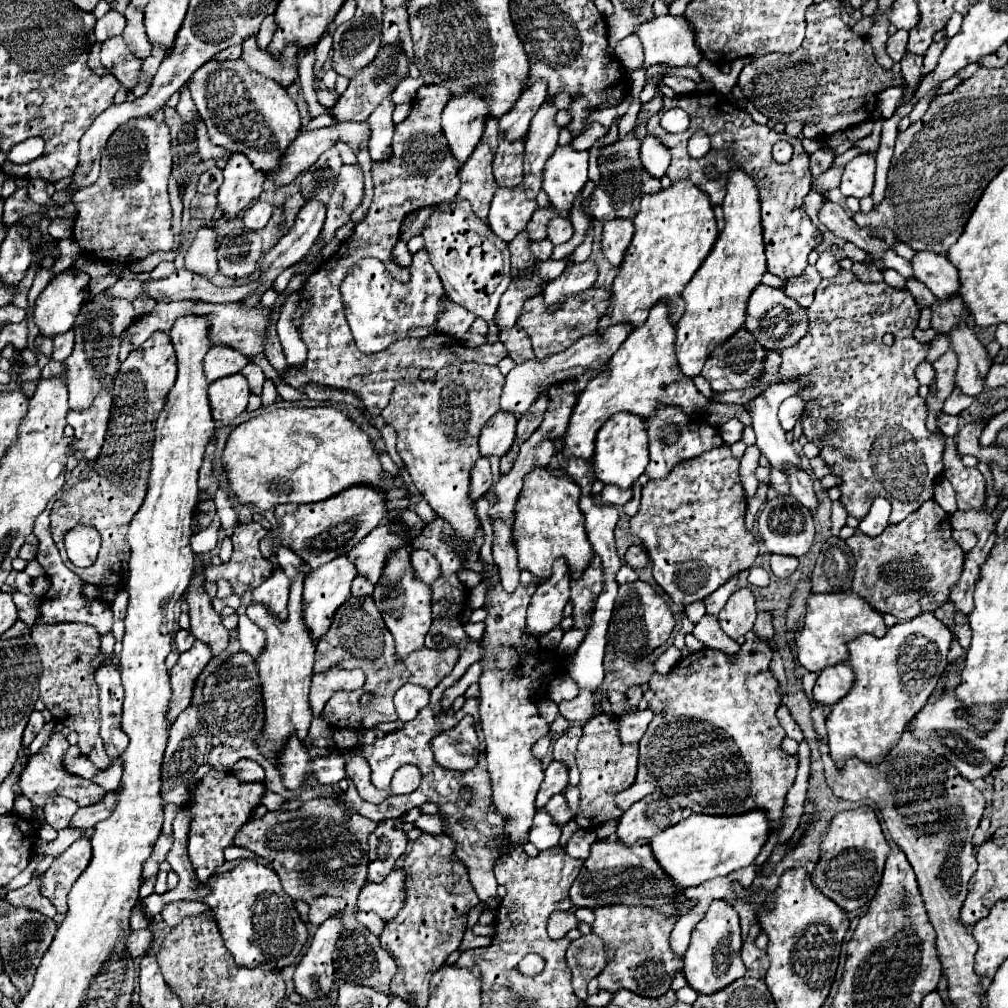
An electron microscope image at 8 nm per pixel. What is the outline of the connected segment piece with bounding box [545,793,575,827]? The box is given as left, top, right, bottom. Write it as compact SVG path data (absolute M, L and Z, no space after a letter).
M555 795L553 799L549 799L549 803L545 805L545 809L551 813L551 817L555 817L555 821L563 827L565 823L569 823L575 815L569 811L569 805L567 805L567 799L565 795Z

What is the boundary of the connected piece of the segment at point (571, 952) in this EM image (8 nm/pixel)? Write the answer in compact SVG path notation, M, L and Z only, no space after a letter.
M583 935L577 941L571 941L567 949L567 963L573 971L573 989L575 995L585 1001L587 999L587 983L597 977L605 969L605 945L595 935Z

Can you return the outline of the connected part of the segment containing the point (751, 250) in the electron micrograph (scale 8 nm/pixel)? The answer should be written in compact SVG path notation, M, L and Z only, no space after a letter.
M735 165L729 175L723 213L725 229L719 233L719 239L709 257L687 283L683 291L685 315L675 325L679 327L679 335L675 339L677 365L691 379L701 373L707 357L715 351L715 347L723 345L745 325L747 301L767 273L757 187L753 185L753 179L735 169Z

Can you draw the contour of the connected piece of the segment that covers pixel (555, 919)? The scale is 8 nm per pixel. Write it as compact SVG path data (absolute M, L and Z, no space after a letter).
M553 911L547 921L547 933L551 939L563 939L569 929L575 929L579 919L571 911Z

